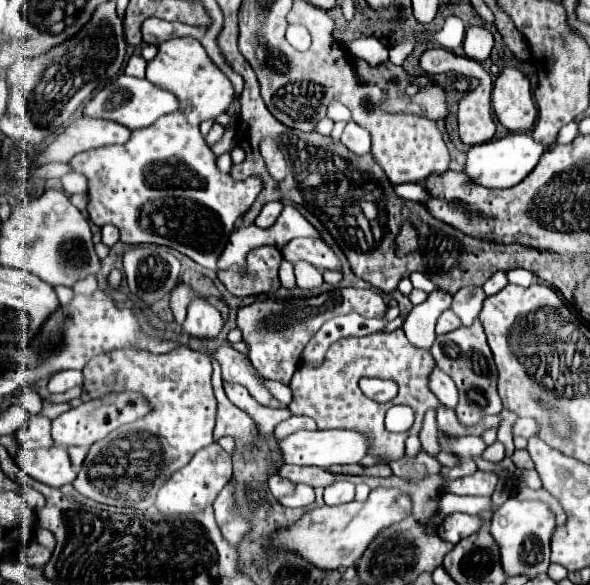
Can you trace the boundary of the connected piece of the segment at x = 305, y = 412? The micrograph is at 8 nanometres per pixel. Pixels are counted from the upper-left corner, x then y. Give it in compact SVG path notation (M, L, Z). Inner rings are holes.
M403 330L395 332L379 332L379 334L369 334L363 338L345 338L329 346L325 360L321 366L299 366L297 372L293 374L291 380L291 392L293 392L293 402L287 406L291 414L299 416L311 416L321 430L327 428L359 428L363 432L373 432L377 436L379 450L373 452L373 456L383 456L387 462L389 460L399 460L405 452L405 440L411 434L419 434L423 414L429 408L439 408L439 400L435 394L429 390L429 376L435 368L435 360L429 350L413 346ZM363 376L377 376L377 378L389 378L399 384L399 394L385 404L379 404L371 398L367 398L359 390L359 380ZM391 406L409 406L415 412L415 422L407 432L395 434L385 430L385 412Z

